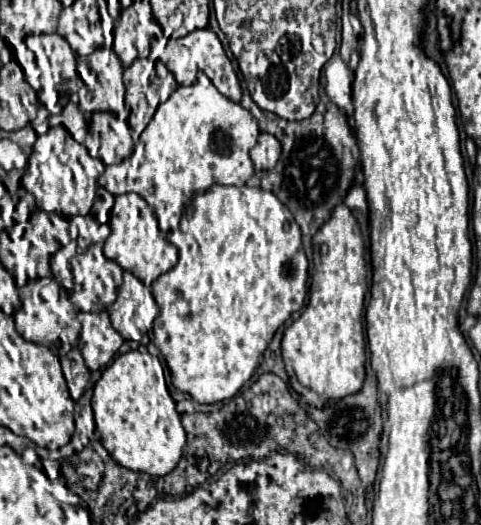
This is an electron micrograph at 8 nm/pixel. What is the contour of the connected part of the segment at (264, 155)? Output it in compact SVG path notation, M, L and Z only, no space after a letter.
M262 132L258 138L258 144L250 150L254 168L256 170L272 170L278 162L278 156L280 156L280 142L272 134Z

